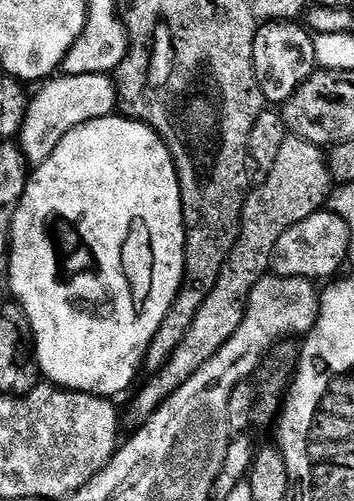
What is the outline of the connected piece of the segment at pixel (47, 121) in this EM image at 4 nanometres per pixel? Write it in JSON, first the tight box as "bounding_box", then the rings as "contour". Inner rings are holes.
{"bounding_box":[17,74,117,165],"contour":[[[81,74],[80,76],[56,75],[42,85],[36,96],[30,97],[27,116],[19,129],[17,144],[22,149],[23,159],[32,165],[44,164],[53,150],[77,126],[87,120],[96,120],[112,115],[117,108],[117,89],[110,75]]]}

